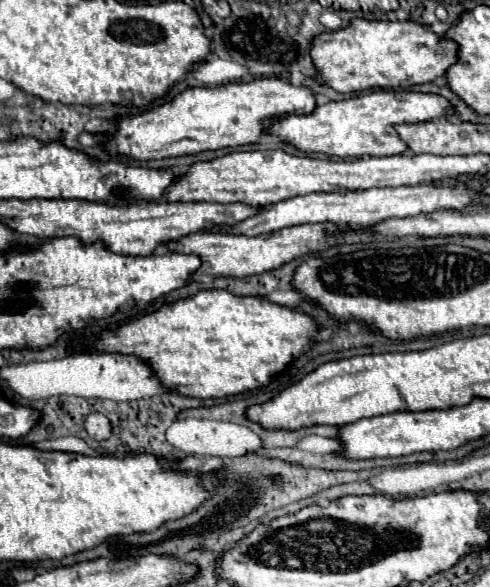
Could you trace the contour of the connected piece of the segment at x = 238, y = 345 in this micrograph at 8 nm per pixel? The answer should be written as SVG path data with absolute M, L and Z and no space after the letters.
M202 290L202 292L198 292L192 298L174 302L170 306L162 306L158 312L146 314L146 316L142 316L142 318L130 322L130 324L124 324L124 326L116 328L116 330L102 332L100 334L100 340L92 346L92 350L98 350L98 352L120 352L120 354L140 356L142 360L148 360L152 364L156 376L160 378L160 382L164 386L168 386L170 390L178 390L184 396L194 396L194 398L226 398L226 396L236 396L236 394L250 392L250 390L256 390L260 386L266 386L272 376L276 376L278 372L282 372L294 358L300 358L302 354L306 354L310 350L310 346L314 344L316 334L318 334L318 324L316 324L316 320L310 314L298 312L298 310L288 308L288 306L274 304L274 302L270 302L266 298L260 298L260 296L234 296L234 294L226 292L226 290Z

